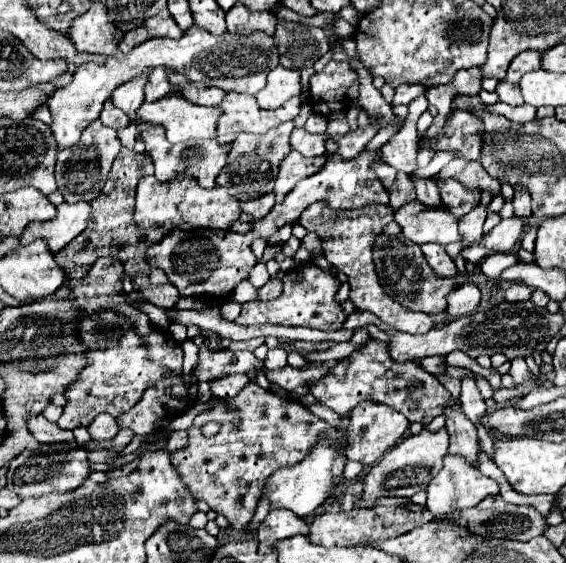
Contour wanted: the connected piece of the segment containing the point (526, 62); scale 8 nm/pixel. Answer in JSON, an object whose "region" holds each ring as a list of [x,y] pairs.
{"region":[[[527,50],[527,52],[521,52],[519,56],[513,58],[513,62],[509,64],[509,70],[507,70],[507,82],[511,84],[519,84],[519,78],[527,72],[527,70],[539,70],[541,68],[541,52],[537,50]]]}

